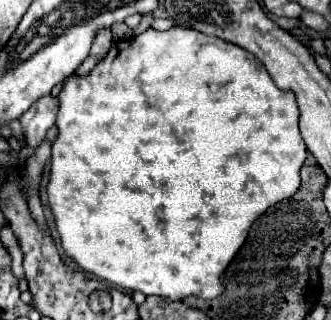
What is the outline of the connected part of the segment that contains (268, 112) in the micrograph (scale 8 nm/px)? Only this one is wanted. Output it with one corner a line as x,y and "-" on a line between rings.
174,26
166,32
148,28
132,40
116,42
110,48
108,56
88,76
70,76
58,98
60,112
56,124
60,128
60,134
52,146
48,200
56,220
56,228
60,232
62,248
70,258
78,262
84,272
90,272
96,278
116,284
120,288
140,290
146,296
160,296
170,302
184,300
188,296
198,296
206,300
220,296
220,292
224,292
224,268
228,268
232,256
236,256
236,252
242,248
250,226
268,210
268,206
276,204
278,200
292,198
300,188
300,168
308,158
308,150
298,130
294,92
280,90
268,76
264,65
244,48
216,36
180,26

